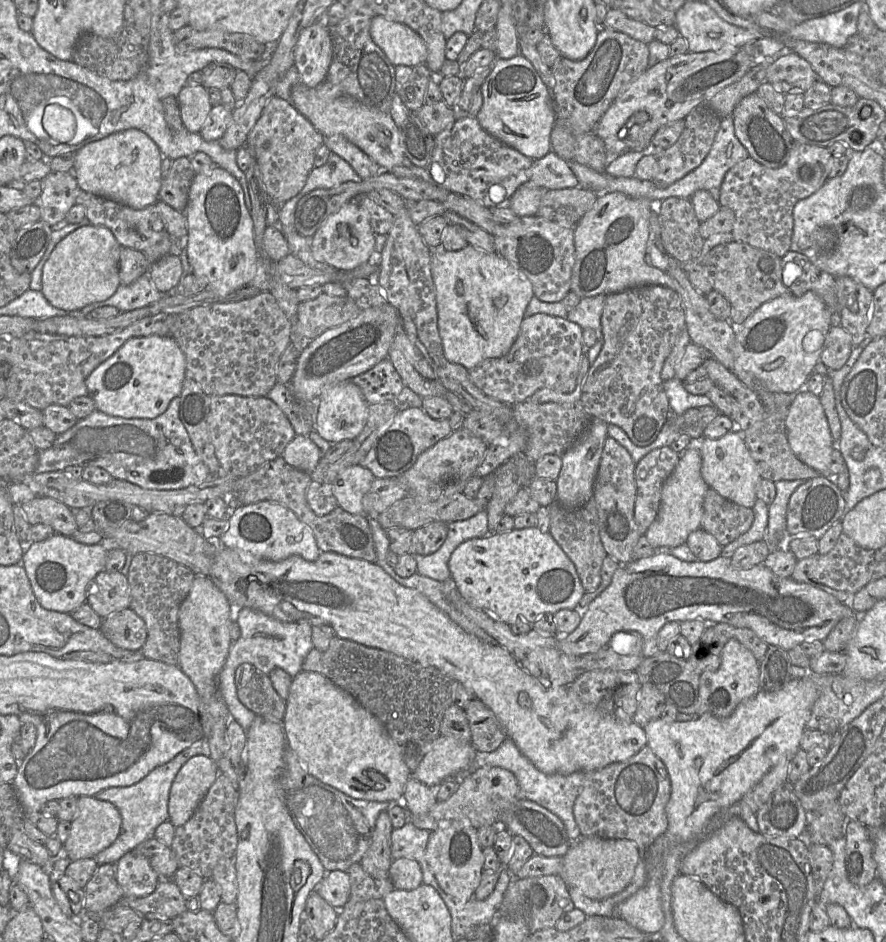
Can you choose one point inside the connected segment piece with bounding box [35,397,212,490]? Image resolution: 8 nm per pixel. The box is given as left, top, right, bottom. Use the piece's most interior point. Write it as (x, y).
(157, 454)

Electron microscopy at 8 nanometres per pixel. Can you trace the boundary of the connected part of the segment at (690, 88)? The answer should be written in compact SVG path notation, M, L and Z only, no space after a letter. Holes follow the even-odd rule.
M741 48L720 51L687 52L678 56L669 57L654 66L648 67L634 81L617 96L613 104L597 123L594 133L602 139L611 161L627 151L641 151L651 145L656 132L664 125L684 119L693 109L704 105L723 88L738 82L754 65L754 58ZM636 112L646 112L649 120L632 128L625 127L627 121Z

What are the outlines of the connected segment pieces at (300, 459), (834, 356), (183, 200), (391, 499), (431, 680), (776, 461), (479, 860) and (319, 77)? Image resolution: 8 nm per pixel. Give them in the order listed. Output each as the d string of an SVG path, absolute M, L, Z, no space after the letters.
M296 435L287 444L281 457L290 466L310 474L319 464L322 453L308 436Z
M841 325L831 327L820 361L828 370L838 370L847 362L852 349L852 336Z
M180 157L172 162L168 175L162 179L159 199L183 213L188 204L191 184L196 173L188 157Z
M375 478L362 498L364 513L368 518L377 519L389 506L406 496L406 489L396 478Z
M335 635L331 639L329 647L327 650L319 651L315 647L313 649L311 649L311 651L308 653L305 660L303 661L302 670L303 671L318 672L318 673L322 674L323 676L327 677L333 683L335 683L337 686L339 686L343 690L350 693L352 696L354 696L361 705L363 705L373 715L375 715L382 722L382 724L385 726L390 737L399 746L403 760L404 760L405 764L407 765L408 769L410 770L411 775L416 770L418 765L420 764L424 755L430 749L431 744L441 735L440 727L441 727L441 722L442 722L443 716L444 716L446 710L452 704L454 704L454 702L453 702L453 686L455 683L459 683L459 682L456 682L454 679L446 676L440 670L438 670L434 667L423 666L418 662L411 661L407 658L396 655L392 652L385 651L385 650L375 648L375 647L365 646L363 644L357 643L357 642L349 640L349 639L340 638L337 635Z
M775 393L775 407L765 408L761 421L743 432L743 439L756 462L761 478L772 482L781 480L811 479L820 474L799 460L790 448L786 435L786 417L797 393Z
M468 819L442 823L432 831L426 846L426 861L442 890L460 903L474 897L484 865L483 848L477 838L477 829Z
M311 23L305 27L294 48L294 64L300 82L314 88L326 80L332 61L332 41L328 27Z

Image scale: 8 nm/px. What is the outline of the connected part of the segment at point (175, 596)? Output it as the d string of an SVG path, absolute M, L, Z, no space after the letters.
M140 552L132 556L126 576L130 589L130 608L144 620L147 628L147 639L141 647L140 653L146 659L178 665L180 650L179 609L191 589L195 574L187 566L170 558L149 552Z

